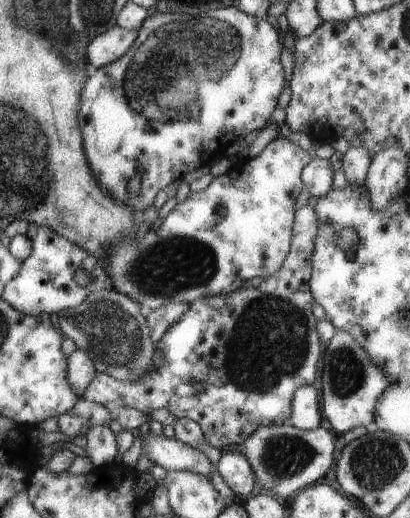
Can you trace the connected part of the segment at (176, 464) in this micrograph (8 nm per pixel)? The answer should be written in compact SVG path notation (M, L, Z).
M150 431L146 440L142 438L142 450L148 457L166 470L194 472L210 479L213 463L198 448L186 445L176 438L167 438L164 434L157 437Z

